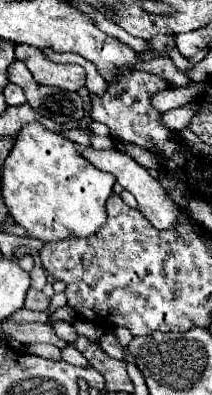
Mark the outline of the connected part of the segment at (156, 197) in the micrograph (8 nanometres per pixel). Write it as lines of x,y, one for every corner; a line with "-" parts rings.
92,146
84,148
80,152
90,164
94,164
98,170
104,170
104,172
110,172
116,176
116,182
128,190
130,194
134,194
136,202
138,202
138,210
142,212
142,216
158,230
166,230
166,228
172,228
174,222
178,220
178,216
182,214
182,210
178,208
178,204
174,204
170,200
170,196
166,194
166,190
160,186
160,182
156,178
152,178
148,174
148,170
144,166
140,166
136,160
132,160
128,154
124,152
118,152
118,150
94,150

